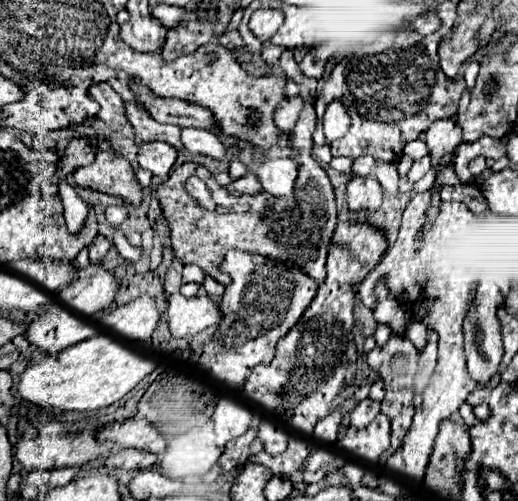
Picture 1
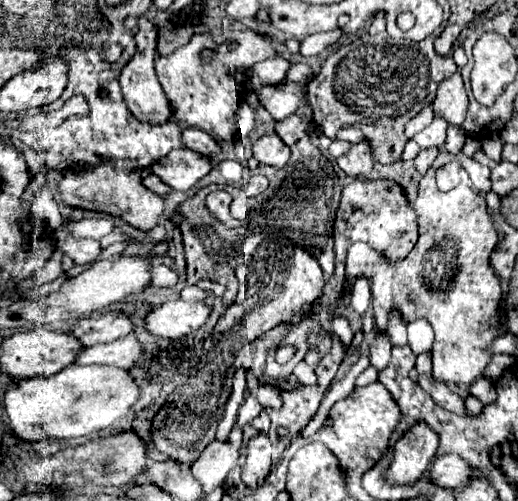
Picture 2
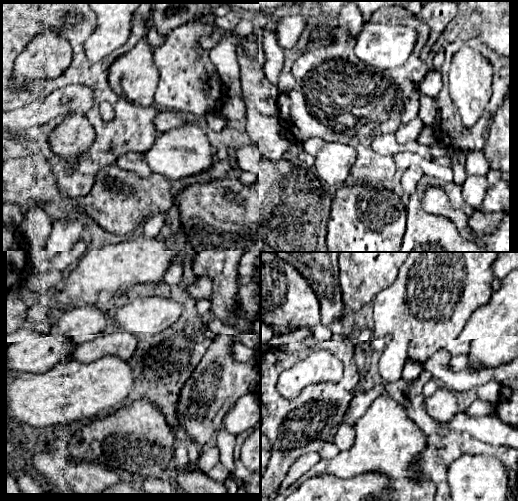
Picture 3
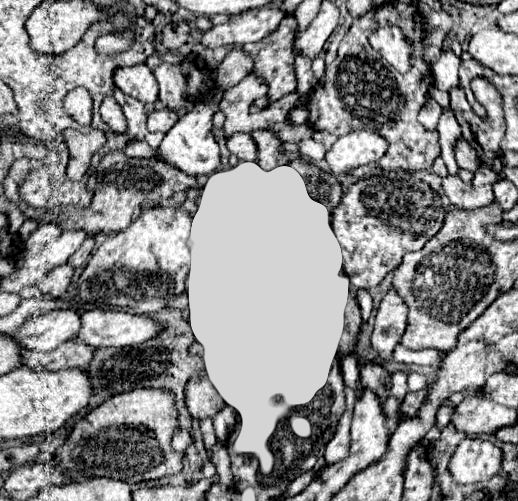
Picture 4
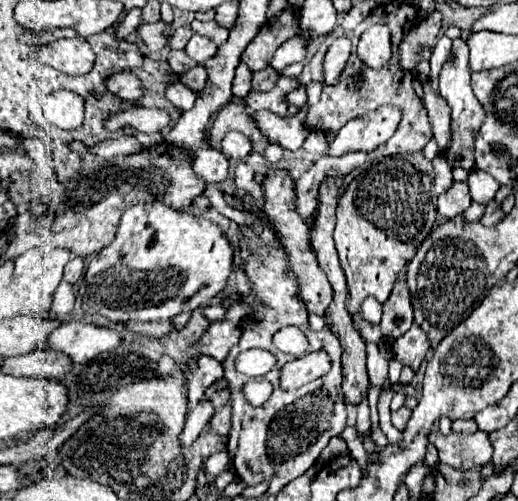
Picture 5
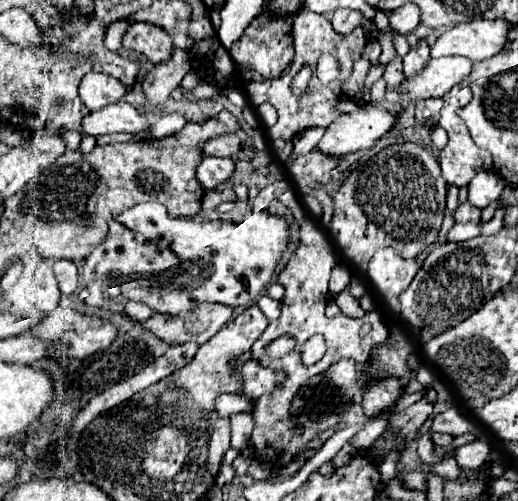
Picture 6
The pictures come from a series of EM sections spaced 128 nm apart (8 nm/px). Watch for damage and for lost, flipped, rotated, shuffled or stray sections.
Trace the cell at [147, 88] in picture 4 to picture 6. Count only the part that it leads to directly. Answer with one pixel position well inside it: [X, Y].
[97, 89]

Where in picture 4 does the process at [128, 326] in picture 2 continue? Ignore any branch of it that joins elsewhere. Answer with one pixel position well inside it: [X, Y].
[44, 333]

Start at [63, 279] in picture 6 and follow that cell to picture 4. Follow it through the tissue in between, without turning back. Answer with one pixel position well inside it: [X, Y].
[77, 260]

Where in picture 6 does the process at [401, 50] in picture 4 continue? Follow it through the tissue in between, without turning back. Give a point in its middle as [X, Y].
[328, 68]

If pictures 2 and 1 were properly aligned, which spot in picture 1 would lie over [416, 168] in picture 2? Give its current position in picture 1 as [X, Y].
[414, 182]

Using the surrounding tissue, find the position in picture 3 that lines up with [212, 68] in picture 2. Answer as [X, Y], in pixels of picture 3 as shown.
[208, 50]

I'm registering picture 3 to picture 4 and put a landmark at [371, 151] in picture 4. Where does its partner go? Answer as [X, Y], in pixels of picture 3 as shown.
[349, 151]

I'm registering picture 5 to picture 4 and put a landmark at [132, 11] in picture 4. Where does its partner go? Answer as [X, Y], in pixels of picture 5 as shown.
[123, 4]

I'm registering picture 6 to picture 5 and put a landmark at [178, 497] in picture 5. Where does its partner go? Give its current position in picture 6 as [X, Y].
[191, 489]

